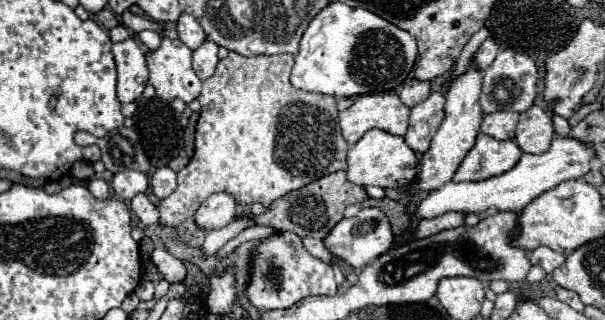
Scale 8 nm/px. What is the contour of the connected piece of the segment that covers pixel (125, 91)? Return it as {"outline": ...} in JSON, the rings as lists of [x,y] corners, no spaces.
{"outline":[[[132,38],[112,44],[112,54],[118,68],[118,102],[128,104],[142,96],[148,82],[144,52]]]}

